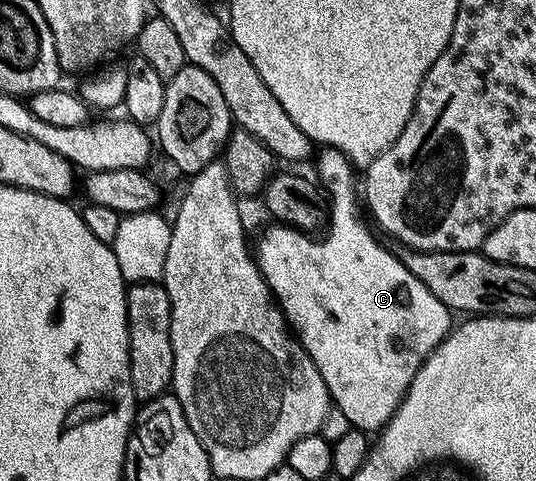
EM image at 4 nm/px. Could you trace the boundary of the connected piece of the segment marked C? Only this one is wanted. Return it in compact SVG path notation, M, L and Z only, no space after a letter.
M326 147L322 152L325 153L321 157L319 157L320 155L316 157L316 160L318 159L318 177L316 176L316 179L319 181L320 187L327 193L328 225L324 229L323 235L320 238L314 238L310 233L301 232L297 228L272 226L273 228L267 229L258 238L257 248L255 244L255 259L257 269L263 274L265 281L269 283L269 288L273 292L274 301L276 301L281 311L285 314L285 319L288 327L291 329L292 335L299 341L300 347L305 349L306 356L310 356L315 362L315 366L319 370L319 374L329 391L330 401L332 401L337 410L342 411L346 415L352 427L359 428L366 434L373 434L384 428L392 416L396 414L397 408L400 406L402 400L405 399L405 395L409 393L409 387L415 378L415 374L425 365L425 359L433 355L433 351L449 335L451 331L451 323L449 324L451 311L439 298L431 294L431 290L415 274L411 274L407 270L407 266L403 264L397 254L393 252L389 253L379 241L373 240L368 226L361 221L361 210L363 214L363 208L359 203L358 189L357 192L353 189L353 168L349 165L351 163L350 157L343 155L338 148Z

